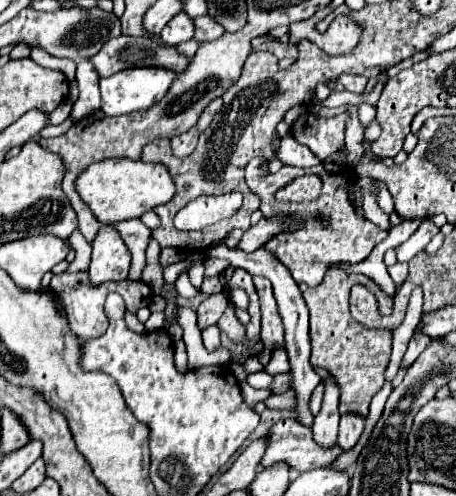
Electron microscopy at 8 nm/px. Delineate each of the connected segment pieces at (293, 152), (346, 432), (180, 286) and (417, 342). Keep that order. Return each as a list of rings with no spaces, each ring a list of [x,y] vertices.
[[[279,136],[279,146],[275,150],[275,156],[289,166],[297,166],[297,168],[311,168],[321,164],[321,160],[303,144],[299,144],[295,138],[291,136]]]
[[[341,416],[341,424],[339,424],[339,448],[343,452],[351,450],[361,434],[363,434],[363,428],[365,428],[365,420],[359,420],[359,416]]]
[[[183,273],[175,282],[178,295],[190,299],[198,295],[201,290],[196,289],[190,282],[188,274]]]
[[[414,334],[409,341],[407,351],[400,364],[400,369],[410,367],[418,356],[430,344],[431,338],[423,334]]]

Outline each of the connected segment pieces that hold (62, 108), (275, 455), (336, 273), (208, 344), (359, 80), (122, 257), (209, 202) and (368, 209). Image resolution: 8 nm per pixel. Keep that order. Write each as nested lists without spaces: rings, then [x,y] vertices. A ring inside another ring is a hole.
[[[63,100],[51,114],[49,114],[49,124],[61,124],[63,120],[67,120],[69,118],[69,114],[71,114],[71,100]]]
[[[295,418],[277,420],[265,432],[267,450],[259,462],[261,468],[285,462],[291,470],[307,472],[329,466],[341,452],[339,448],[319,448],[311,436],[311,428],[303,428]]]
[[[331,270],[317,288],[299,284],[305,304],[309,308],[309,336],[311,336],[311,364],[329,370],[333,380],[339,386],[339,412],[341,414],[359,414],[367,418],[371,398],[385,384],[385,368],[391,356],[391,330],[385,328],[365,328],[355,322],[349,314],[349,290],[353,284],[367,286],[379,300],[379,314],[389,316],[393,310],[393,300],[387,294],[379,292],[371,278],[363,274],[347,274],[345,270]]]
[[[209,326],[209,328],[205,328],[201,334],[203,344],[209,352],[213,352],[213,350],[221,344],[221,340],[219,340],[219,328],[217,328],[217,326]]]
[[[342,74],[340,76],[340,83],[342,83],[348,91],[356,94],[361,94],[368,82],[365,76]]]
[[[103,224],[93,244],[89,282],[93,286],[99,286],[109,280],[125,280],[129,274],[129,264],[131,252],[127,252],[127,246],[123,244],[123,240],[119,240],[115,228]]]
[[[229,192],[221,196],[199,196],[175,214],[177,230],[203,230],[219,220],[231,218],[243,204],[241,192]]]
[[[363,190],[363,212],[365,212],[367,220],[371,220],[373,224],[377,224],[383,230],[389,230],[389,216],[377,206],[375,196],[369,190]]]

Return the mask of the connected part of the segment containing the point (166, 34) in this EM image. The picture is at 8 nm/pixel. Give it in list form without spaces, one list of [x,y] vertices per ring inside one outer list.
[[[179,12],[179,14],[175,14],[175,16],[167,22],[167,26],[165,26],[163,32],[159,34],[159,38],[161,38],[165,44],[169,44],[169,46],[177,46],[177,44],[181,44],[181,42],[191,40],[191,38],[193,38],[193,32],[195,32],[193,20],[191,20],[185,12]]]

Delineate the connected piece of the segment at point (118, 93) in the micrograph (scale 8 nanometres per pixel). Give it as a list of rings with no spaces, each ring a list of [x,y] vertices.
[[[131,68],[127,72],[117,72],[113,76],[101,78],[101,110],[105,112],[105,116],[119,116],[137,110],[147,110],[163,98],[163,94],[177,76],[179,74],[171,74],[171,70],[165,68]]]

